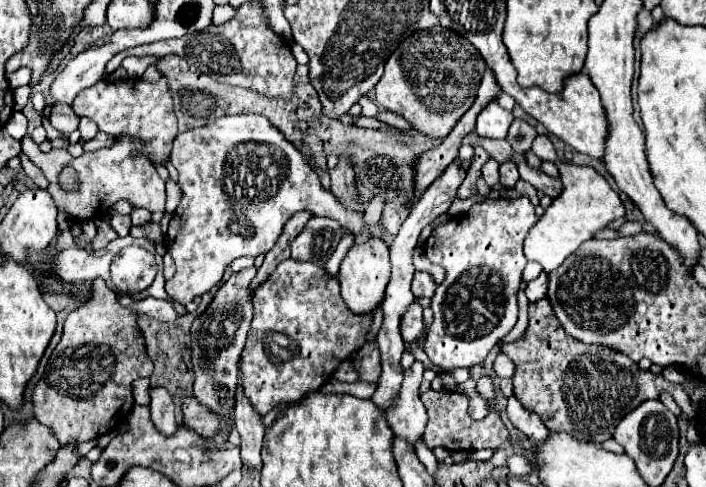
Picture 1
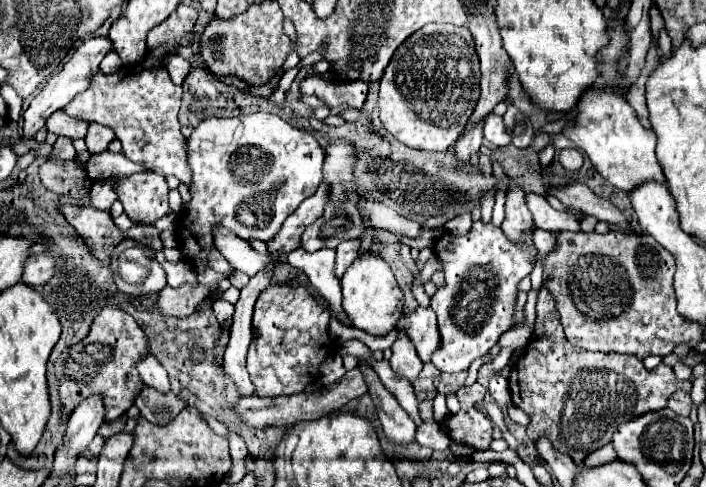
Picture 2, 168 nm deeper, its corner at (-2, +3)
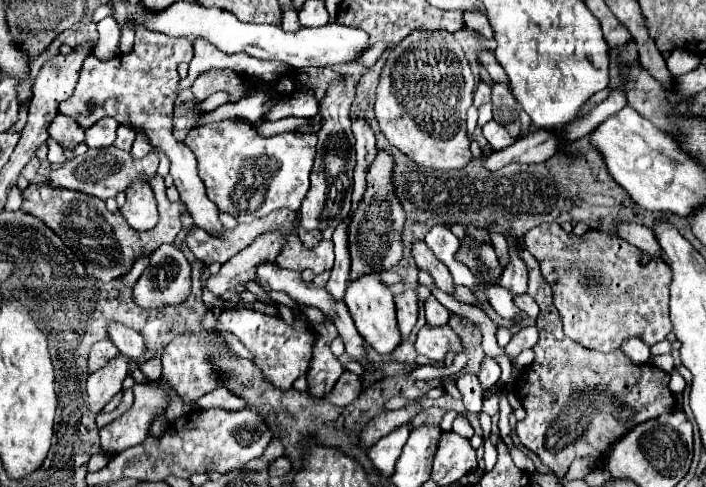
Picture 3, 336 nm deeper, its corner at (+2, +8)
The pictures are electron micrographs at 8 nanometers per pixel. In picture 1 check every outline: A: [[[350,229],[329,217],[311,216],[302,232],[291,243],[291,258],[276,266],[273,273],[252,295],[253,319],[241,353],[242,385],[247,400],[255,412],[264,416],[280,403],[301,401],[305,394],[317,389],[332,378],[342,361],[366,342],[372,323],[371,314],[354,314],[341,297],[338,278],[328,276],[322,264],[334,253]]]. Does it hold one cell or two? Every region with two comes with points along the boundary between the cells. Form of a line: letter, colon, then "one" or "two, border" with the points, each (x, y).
A: two, border (290, 258), (308, 260), (320, 266)

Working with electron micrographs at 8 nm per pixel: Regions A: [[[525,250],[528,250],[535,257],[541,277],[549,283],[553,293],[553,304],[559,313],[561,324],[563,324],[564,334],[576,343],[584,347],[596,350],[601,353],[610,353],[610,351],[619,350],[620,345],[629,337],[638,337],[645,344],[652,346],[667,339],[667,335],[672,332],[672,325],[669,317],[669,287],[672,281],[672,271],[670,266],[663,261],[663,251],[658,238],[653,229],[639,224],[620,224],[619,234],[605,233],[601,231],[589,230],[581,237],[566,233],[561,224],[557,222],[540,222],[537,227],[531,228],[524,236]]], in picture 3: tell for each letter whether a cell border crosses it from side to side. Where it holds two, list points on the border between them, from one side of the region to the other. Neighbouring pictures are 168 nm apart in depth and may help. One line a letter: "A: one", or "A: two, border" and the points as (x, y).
A: two, border (618, 235), (633, 244), (641, 252), (641, 258), (644, 261), (662, 258)

